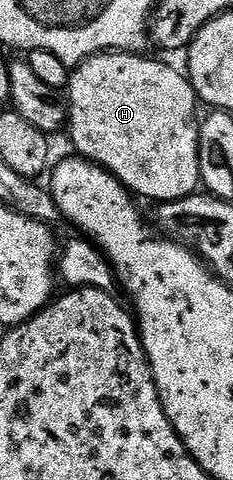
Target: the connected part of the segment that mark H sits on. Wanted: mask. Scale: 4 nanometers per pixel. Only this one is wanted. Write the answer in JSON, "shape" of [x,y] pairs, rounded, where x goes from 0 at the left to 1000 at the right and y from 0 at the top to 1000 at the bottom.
{"shape":[[[481,106],[395,115],[386,123],[356,125],[300,150],[279,183],[279,213],[296,225],[296,273],[305,265],[305,298],[326,306],[352,329],[386,331],[425,342],[455,356],[498,365],[549,398],[575,402],[601,417],[665,415],[670,425],[747,423],[760,415],[790,415],[798,406],[841,404],[858,396],[854,369],[854,269],[858,250],[837,250],[837,223],[845,225],[845,200],[820,167],[781,146],[730,140],[717,131],[678,131],[665,123],[627,123],[614,110],[549,110],[541,106]]]}

